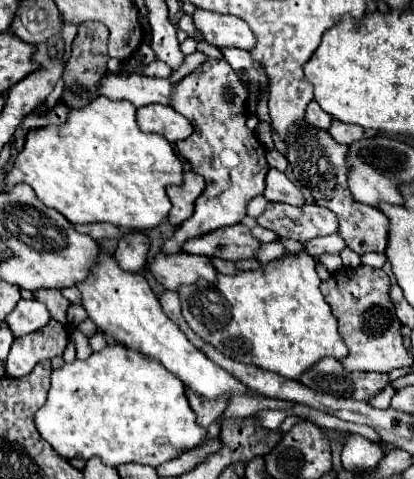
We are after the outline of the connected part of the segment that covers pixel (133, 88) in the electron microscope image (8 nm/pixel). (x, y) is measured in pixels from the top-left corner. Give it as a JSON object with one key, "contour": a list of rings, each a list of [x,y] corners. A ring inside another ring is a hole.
{"contour":[[[114,73],[104,77],[104,85],[100,85],[100,95],[108,99],[126,99],[134,107],[162,103],[168,105],[172,91],[172,83],[168,79],[146,77],[138,73]]]}

